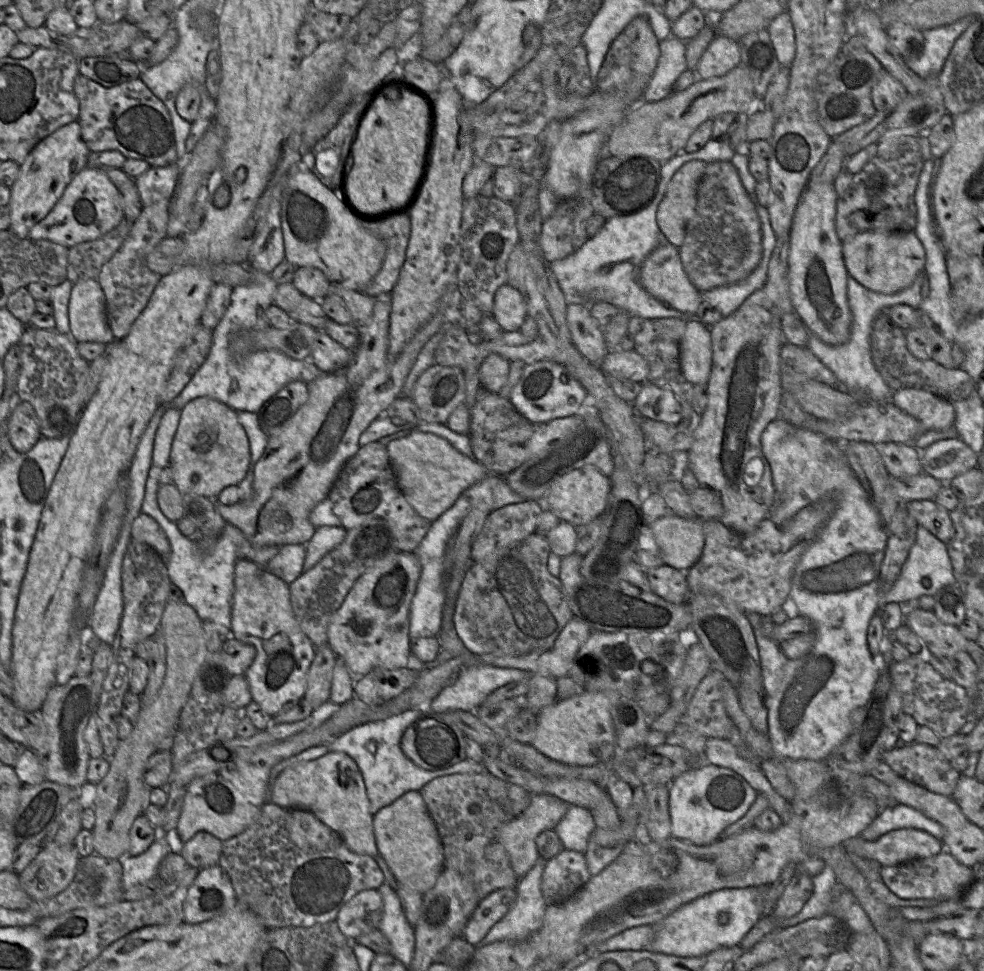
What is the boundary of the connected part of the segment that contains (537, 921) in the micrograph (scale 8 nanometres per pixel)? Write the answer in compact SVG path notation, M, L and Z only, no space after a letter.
M540 857L532 869L519 878L513 907L492 927L478 947L497 941L523 941L541 927L547 907L541 890L547 861Z

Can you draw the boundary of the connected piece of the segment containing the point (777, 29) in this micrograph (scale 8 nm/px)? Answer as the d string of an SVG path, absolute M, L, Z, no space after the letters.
M787 11L776 16L766 29L769 33L779 63L791 67L796 53L795 34Z

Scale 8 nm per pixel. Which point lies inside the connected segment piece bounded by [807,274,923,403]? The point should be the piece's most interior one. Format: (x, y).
(851, 362)

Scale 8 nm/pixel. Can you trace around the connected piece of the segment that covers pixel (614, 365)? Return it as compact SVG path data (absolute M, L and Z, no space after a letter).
M610 350L600 364L605 375L645 383L649 374L647 361L636 350Z

